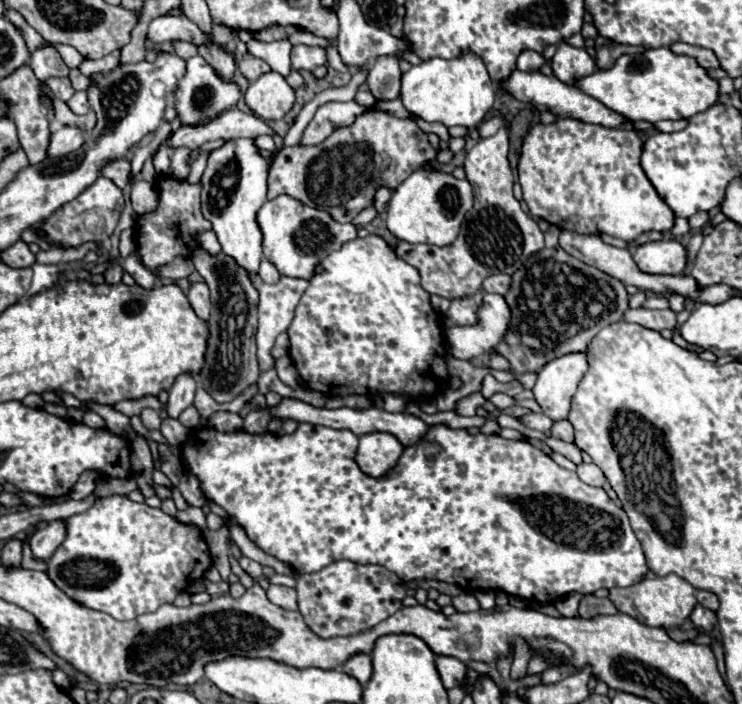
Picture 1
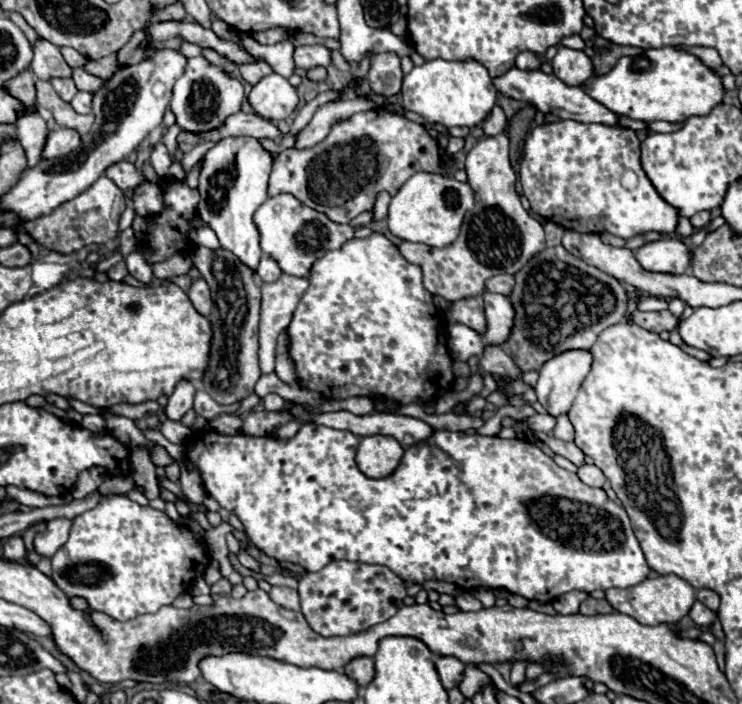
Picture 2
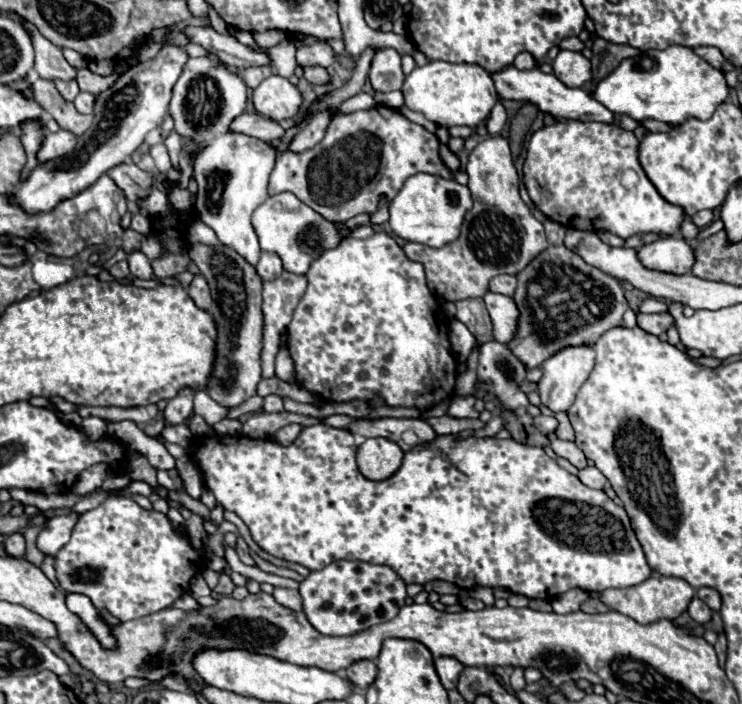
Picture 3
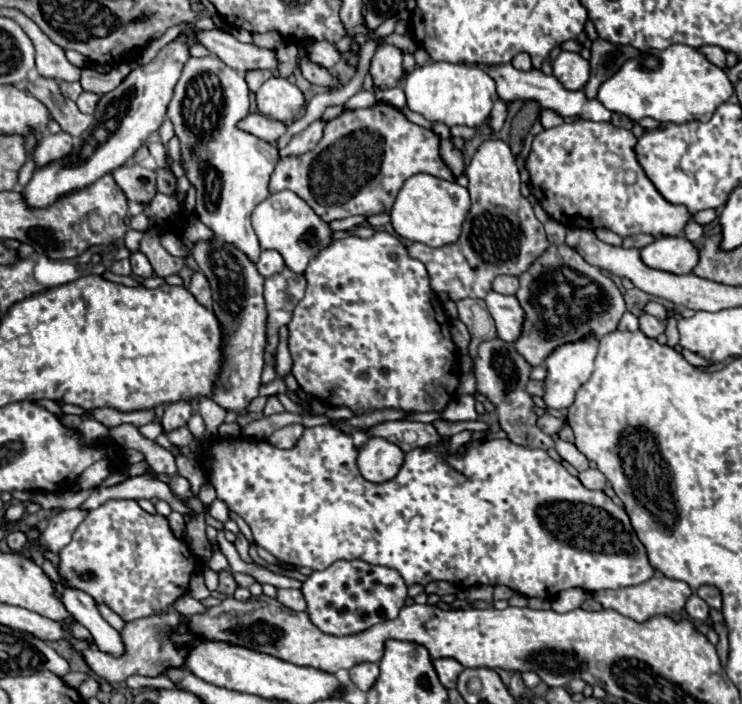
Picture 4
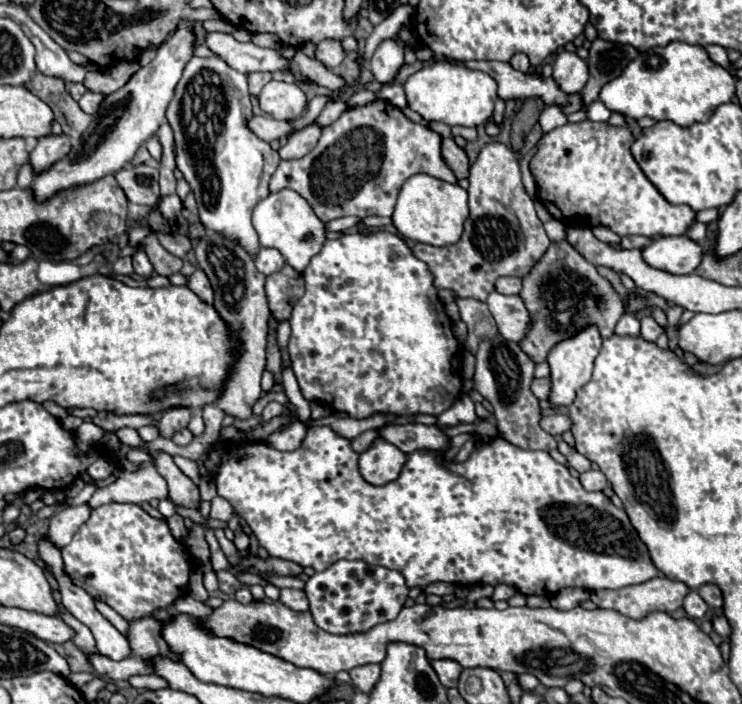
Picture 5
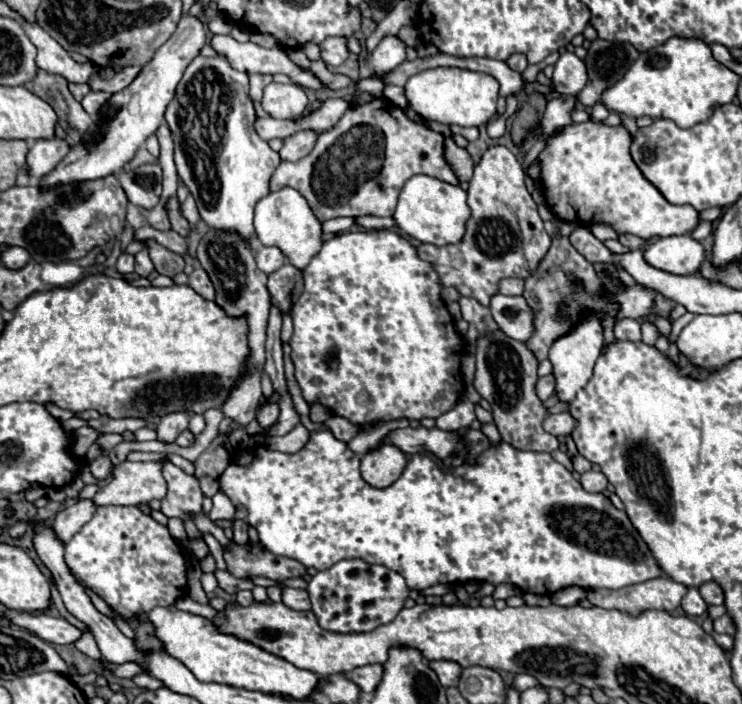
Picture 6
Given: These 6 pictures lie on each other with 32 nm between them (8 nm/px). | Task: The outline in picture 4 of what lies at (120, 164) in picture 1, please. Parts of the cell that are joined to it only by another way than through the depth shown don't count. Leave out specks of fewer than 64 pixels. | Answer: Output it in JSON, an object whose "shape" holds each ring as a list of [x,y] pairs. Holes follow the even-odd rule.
{"shape":[[[124,164],[110,172],[116,184],[124,190],[126,198],[132,202],[146,204],[156,194],[156,172],[146,170],[138,164]]]}

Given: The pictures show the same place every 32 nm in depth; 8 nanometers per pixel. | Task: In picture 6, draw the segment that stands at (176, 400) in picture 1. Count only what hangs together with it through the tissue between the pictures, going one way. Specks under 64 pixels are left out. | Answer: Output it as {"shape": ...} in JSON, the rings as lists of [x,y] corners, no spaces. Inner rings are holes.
{"shape":[[[172,412],[172,414],[162,416],[160,424],[156,426],[158,440],[174,442],[176,436],[178,436],[182,430],[188,428],[188,420],[190,420],[190,414],[188,414],[188,412]]]}

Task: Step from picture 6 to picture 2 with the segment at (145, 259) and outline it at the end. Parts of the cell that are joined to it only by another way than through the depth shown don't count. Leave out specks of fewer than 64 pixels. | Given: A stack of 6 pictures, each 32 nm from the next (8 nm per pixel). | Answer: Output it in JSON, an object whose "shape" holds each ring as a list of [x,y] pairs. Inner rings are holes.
{"shape":[[[132,252],[124,262],[126,262],[128,272],[130,272],[136,280],[140,280],[140,282],[146,284],[146,286],[154,282],[152,268],[150,268],[150,264],[144,260],[144,254],[142,254],[142,252]]]}

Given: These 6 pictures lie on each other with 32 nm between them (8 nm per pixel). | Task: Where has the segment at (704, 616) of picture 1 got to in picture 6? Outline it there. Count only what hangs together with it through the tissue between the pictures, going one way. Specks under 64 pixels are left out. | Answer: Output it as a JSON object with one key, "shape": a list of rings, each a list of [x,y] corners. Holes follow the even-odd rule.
{"shape":[[[690,588],[688,594],[686,594],[684,600],[682,600],[682,608],[684,608],[684,612],[686,612],[688,616],[702,616],[702,614],[706,612],[708,604],[702,600],[702,596],[698,594],[696,588]]]}

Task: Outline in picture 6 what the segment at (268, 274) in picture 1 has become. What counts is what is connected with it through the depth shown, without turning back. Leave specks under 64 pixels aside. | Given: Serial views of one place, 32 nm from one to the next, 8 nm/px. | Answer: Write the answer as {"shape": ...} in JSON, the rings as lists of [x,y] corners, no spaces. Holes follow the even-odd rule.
{"shape":[[[262,246],[258,252],[256,252],[256,266],[264,272],[264,274],[272,274],[276,270],[282,268],[284,264],[284,254],[278,250],[278,248],[266,248]]]}

